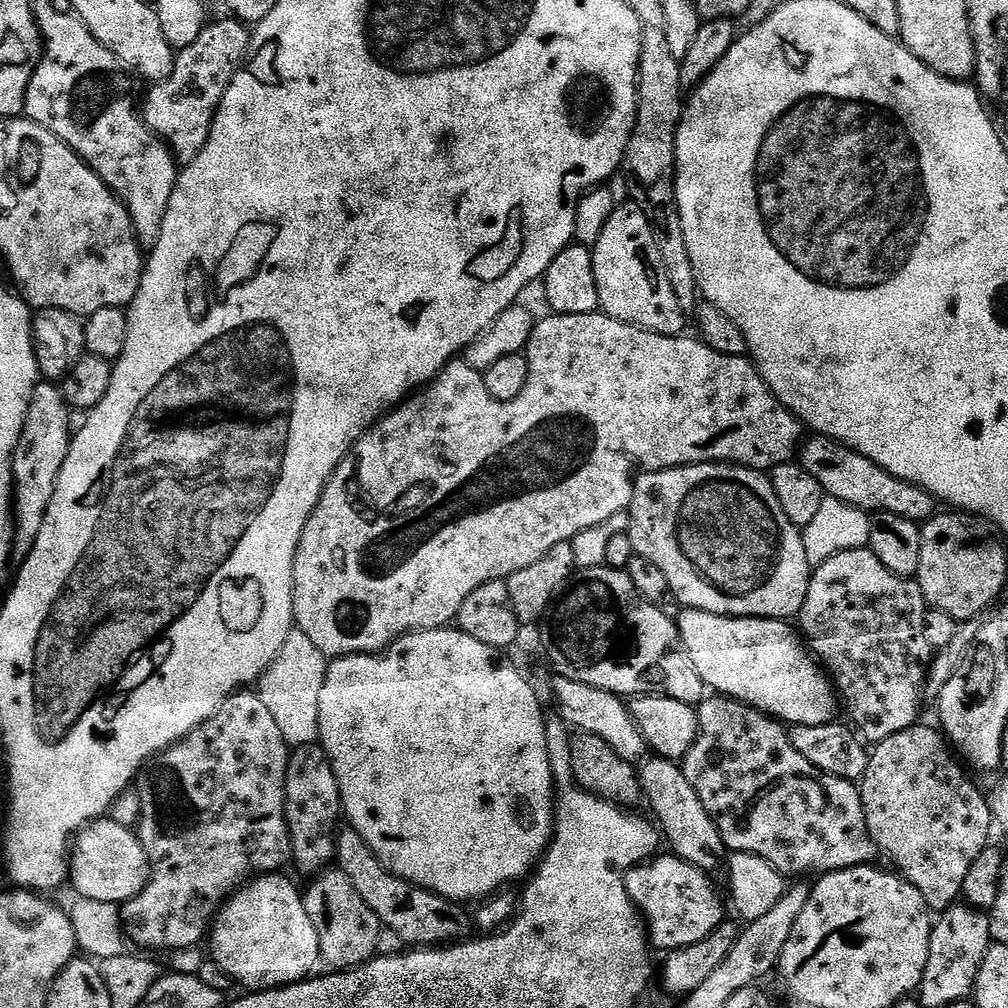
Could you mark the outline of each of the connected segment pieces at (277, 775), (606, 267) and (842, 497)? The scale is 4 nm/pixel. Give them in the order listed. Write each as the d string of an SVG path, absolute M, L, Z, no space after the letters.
M241 690L235 692L235 694L225 702L224 705L218 710L218 714L214 714L214 718L210 718L202 726L195 728L195 730L185 738L180 740L172 748L167 748L166 751L161 752L155 760L151 761L147 765L146 771L139 777L138 788L140 784L140 828L138 827L138 835L142 846L146 850L148 855L148 885L142 890L142 894L138 894L133 900L128 900L120 908L120 919L124 926L127 939L132 940L140 948L172 948L171 950L179 950L181 948L195 948L201 942L200 939L209 935L210 929L216 919L216 913L224 907L226 901L231 897L232 893L243 888L245 884L249 883L253 878L262 876L265 874L276 874L281 871L280 868L284 863L289 863L292 860L292 839L290 838L290 830L288 829L288 823L286 822L286 810L284 809L284 799L286 798L286 778L288 777L288 762L290 759L290 746L286 742L286 738L282 736L282 730L278 728L278 722L274 719L274 714L270 714L269 707L266 706L266 702L260 697L259 691L256 690Z
M621 203L610 214L610 222L602 229L602 238L591 245L590 251L601 312L663 336L678 336L685 331L686 314L678 298L674 298L670 278L666 278L666 266L662 266L658 245L654 243L654 230L650 230L646 214L636 204Z
M812 434L809 437L809 440L807 437L803 441L799 449L798 460L807 472L818 478L825 497L846 502L869 514L889 512L917 522L927 521L933 515L934 498L926 490L894 478L894 474L882 470L882 466L870 462L870 458L858 454L847 444L839 444L837 440L819 434Z

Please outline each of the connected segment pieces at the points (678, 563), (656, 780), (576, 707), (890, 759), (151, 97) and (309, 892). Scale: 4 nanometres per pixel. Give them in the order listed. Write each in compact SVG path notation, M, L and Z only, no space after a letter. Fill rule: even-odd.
M688 464L684 468L664 468L661 472L643 473L635 481L634 492L627 531L633 542L633 550L637 557L641 556L642 559L649 560L664 575L669 590L673 592L669 593L677 604L684 608L697 608L719 616L754 616L758 620L785 622L799 617L802 606L806 602L814 566L806 556L801 529L792 525L790 518L786 518L786 510L782 510L782 502L778 502L778 494L774 494L772 481L765 473L754 472L750 468L742 468L735 464Z
M648 758L639 765L638 771L643 795L656 811L655 819L666 837L666 844L672 847L669 849L687 864L706 873L715 874L720 867L723 869L730 856L728 847L722 842L722 834L718 834L718 826L710 814L706 814L702 798L698 798L694 786L686 779L683 767L675 760Z
M556 674L552 680L552 696L560 707L565 720L573 724L580 732L589 732L602 742L606 742L622 758L633 762L640 762L649 755L650 747L638 722L632 716L631 707L621 697L613 692L598 690L594 686L586 686L586 682L571 680Z
M917 722L898 734L890 734L890 738L886 738L881 744L877 744L871 749L868 765L866 766L866 774L858 784L860 797L866 810L866 826L877 849L883 855L885 852L897 864L895 867L898 869L899 875L903 876L905 880L908 880L920 891L922 898L926 898L929 909L936 914L943 912L945 908L953 907L961 899L964 883L966 882L966 874L970 870L970 866L974 866L974 858L978 858L978 854L982 854L982 850L989 847L991 840L988 839L992 836L992 830L994 831L994 819L989 797L976 789L975 782L964 773L963 767L965 768L965 765L958 759L957 753L950 747L948 737L944 735L939 727L927 728L924 722Z
M235 18L227 19L213 19L205 24L202 34L198 34L190 46L175 53L172 73L164 80L155 81L144 100L142 96L144 124L167 144L168 151L180 166L194 162L202 146L206 146L216 111L248 52L249 25Z
M325 870L313 880L316 881L308 889L305 887L302 895L306 914L310 914L310 922L314 922L314 930L318 933L323 963L328 963L332 970L347 970L367 964L377 955L378 934L382 927L374 910L362 902L362 894L354 890L350 878L346 878L344 872Z

